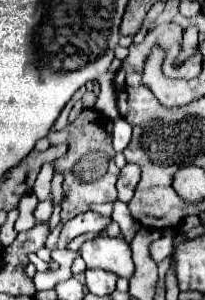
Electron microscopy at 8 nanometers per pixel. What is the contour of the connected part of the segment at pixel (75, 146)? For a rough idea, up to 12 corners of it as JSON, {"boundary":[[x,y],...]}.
{"boundary":[[85,110],[51,142],[65,176],[61,220],[117,200],[107,120]]}

